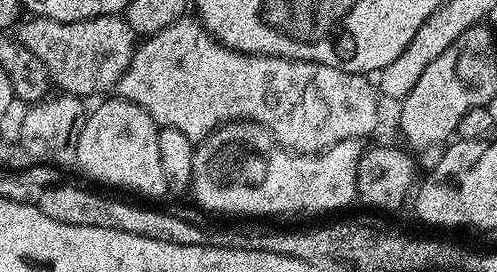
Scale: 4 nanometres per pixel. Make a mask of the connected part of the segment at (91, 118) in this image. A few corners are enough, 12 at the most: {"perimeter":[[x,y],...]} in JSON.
{"perimeter":[[122,98],[90,109],[77,138],[89,179],[168,195],[159,125]]}

